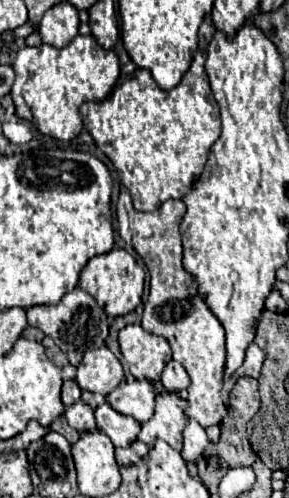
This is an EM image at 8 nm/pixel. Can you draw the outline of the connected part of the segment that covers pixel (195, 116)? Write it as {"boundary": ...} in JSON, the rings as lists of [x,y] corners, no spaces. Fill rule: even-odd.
{"boundary":[[[207,16],[199,28],[199,50],[191,68],[173,90],[161,90],[147,70],[137,70],[121,80],[105,100],[81,104],[85,128],[113,162],[137,210],[153,212],[165,200],[187,196],[203,172],[211,146],[221,134],[219,104],[213,98],[203,68],[213,32],[211,16]]]}

